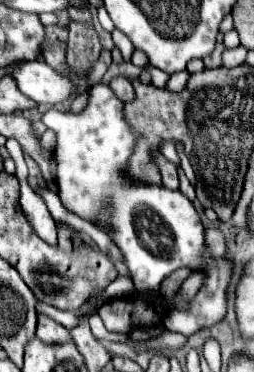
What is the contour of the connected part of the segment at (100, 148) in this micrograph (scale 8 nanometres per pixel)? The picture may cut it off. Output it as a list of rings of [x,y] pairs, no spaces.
[[[97,83],[89,89],[87,107],[77,113],[47,111],[43,123],[57,133],[55,147],[55,171],[59,199],[63,207],[93,225],[109,227],[109,239],[119,247],[125,265],[137,291],[155,293],[159,283],[179,267],[205,269],[209,273],[197,299],[191,303],[191,311],[173,310],[163,318],[163,325],[171,331],[193,335],[201,327],[211,327],[221,321],[227,305],[225,291],[231,277],[231,257],[211,259],[203,251],[203,225],[193,203],[181,193],[163,185],[139,183],[127,173],[129,157],[137,137],[131,131],[123,115],[125,103],[105,83]]]

